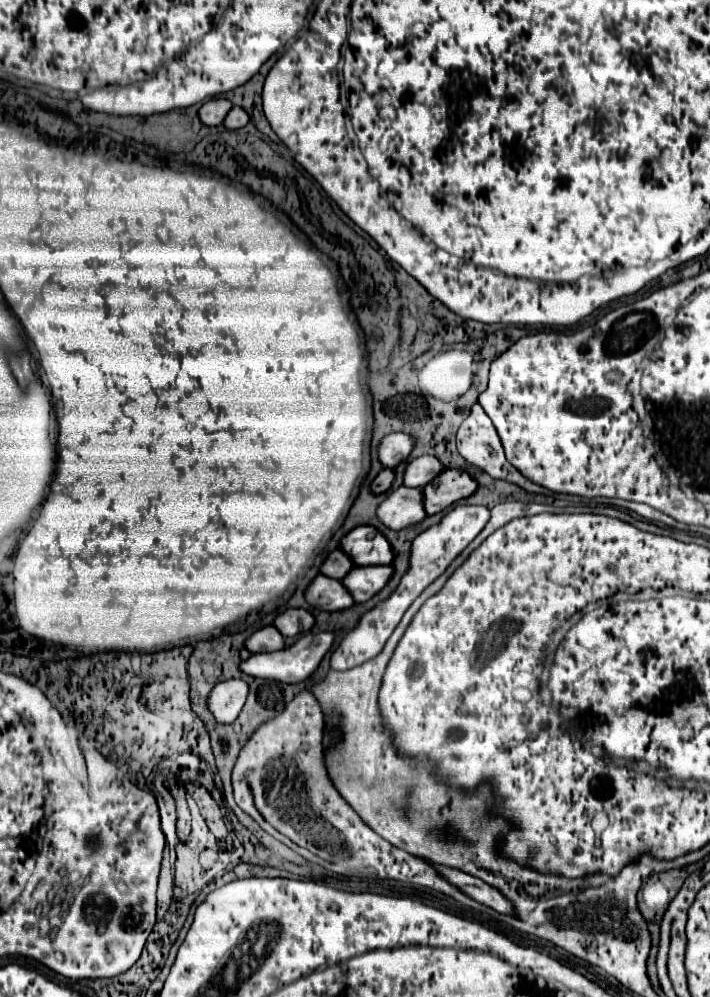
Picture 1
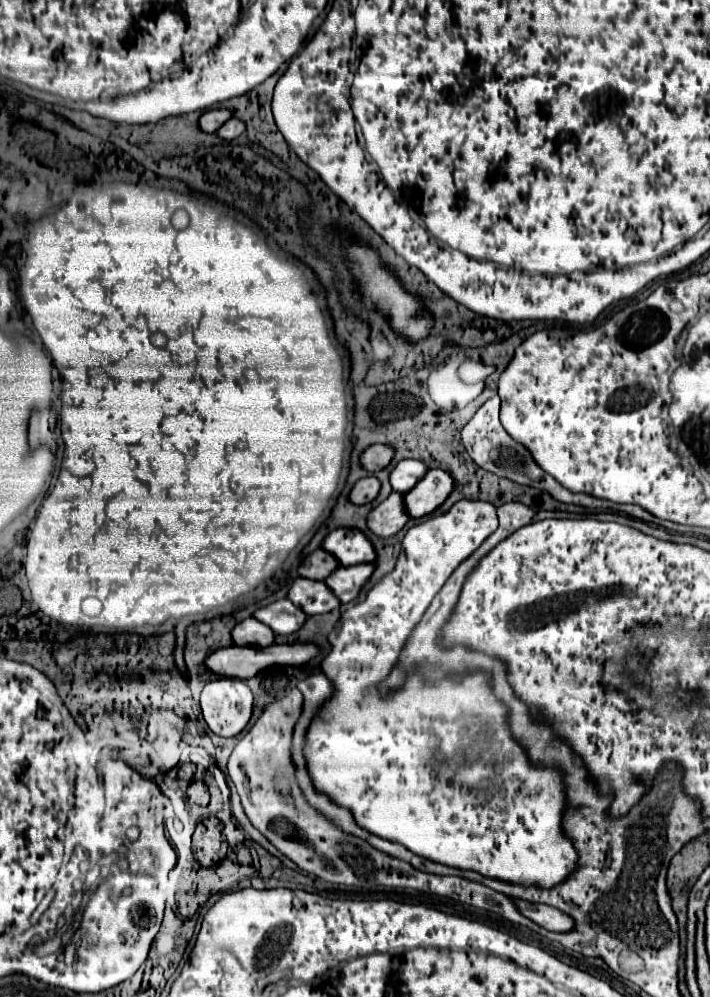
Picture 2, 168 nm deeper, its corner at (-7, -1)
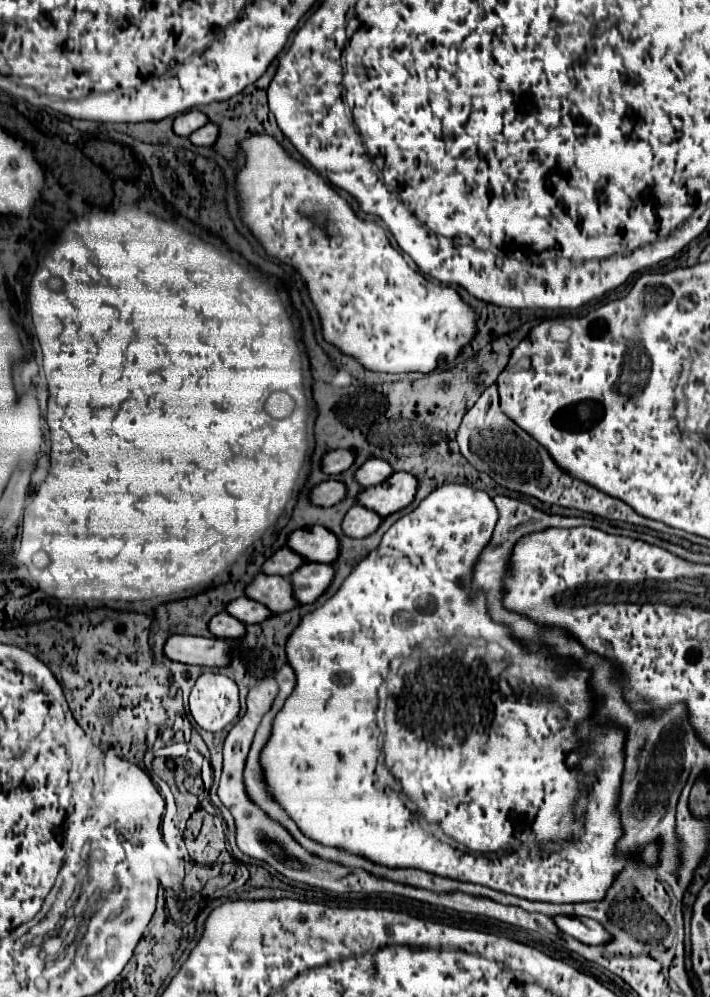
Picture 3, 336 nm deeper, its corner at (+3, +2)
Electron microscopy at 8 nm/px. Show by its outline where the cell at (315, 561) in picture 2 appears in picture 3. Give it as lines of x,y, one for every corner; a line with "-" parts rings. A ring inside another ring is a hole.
281,548
263,564
263,572
265,574
279,574
279,576
289,578
303,564
305,564
305,560
297,552
293,552
291,548

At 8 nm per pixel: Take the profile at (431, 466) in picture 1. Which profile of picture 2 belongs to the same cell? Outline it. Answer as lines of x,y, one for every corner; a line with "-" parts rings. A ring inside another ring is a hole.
403,459
399,461
393,471
389,473
389,483
393,491
397,493
407,493
415,487
415,483
427,473
425,463
419,463
417,459

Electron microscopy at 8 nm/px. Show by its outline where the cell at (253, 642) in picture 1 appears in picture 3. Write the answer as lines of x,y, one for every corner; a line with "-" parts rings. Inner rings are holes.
221,612
221,614
213,616
211,622
209,622
209,630
217,638
241,638
241,636
247,634
245,632
245,624
239,622
237,618
233,618
227,612

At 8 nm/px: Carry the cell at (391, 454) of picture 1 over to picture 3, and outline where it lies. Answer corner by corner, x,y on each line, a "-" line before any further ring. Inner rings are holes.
331,450
323,458
323,470
327,474
341,474
353,466
355,456
357,454
353,450

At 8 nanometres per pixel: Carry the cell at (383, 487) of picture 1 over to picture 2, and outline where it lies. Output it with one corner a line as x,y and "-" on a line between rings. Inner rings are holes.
375,477
359,479
359,481
353,485
351,493
349,493
349,501
351,501
351,503
355,503
355,505
371,503
371,501
377,497
379,489
381,489
381,485
379,485
379,481
377,481

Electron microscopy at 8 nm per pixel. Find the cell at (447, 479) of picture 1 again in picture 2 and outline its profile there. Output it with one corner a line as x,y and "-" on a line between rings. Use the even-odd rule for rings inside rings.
429,469
419,483
403,495
403,505
409,517
427,517
431,515
453,491
455,481
449,473
441,469

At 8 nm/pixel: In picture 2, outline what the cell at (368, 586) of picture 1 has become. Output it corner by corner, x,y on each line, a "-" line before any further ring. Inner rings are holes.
361,563
361,565
351,565
351,567
339,565
325,579
325,583
333,591
333,595
337,599
341,599
341,603
349,603
349,601
353,601
357,597
359,589
371,577
371,573
373,573
373,565
371,563

